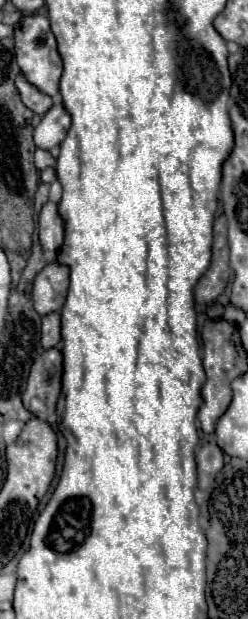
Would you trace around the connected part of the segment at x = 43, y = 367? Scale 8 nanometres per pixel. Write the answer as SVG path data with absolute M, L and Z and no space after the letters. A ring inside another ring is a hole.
M59 349L45 351L31 367L27 379L27 391L23 393L23 405L35 417L45 421L55 417L55 403L61 391L63 357Z

